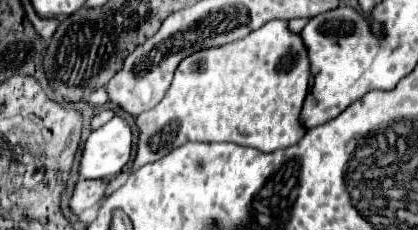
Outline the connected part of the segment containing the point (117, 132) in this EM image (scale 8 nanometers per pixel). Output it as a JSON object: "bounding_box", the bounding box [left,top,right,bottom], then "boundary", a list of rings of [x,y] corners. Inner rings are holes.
{"bounding_box":[78,116,132,180],"boundary":[[[114,116],[110,122],[106,122],[102,128],[94,130],[82,148],[80,164],[78,164],[78,176],[82,180],[108,180],[116,176],[128,162],[132,160],[132,130],[130,124],[124,118]]]}

